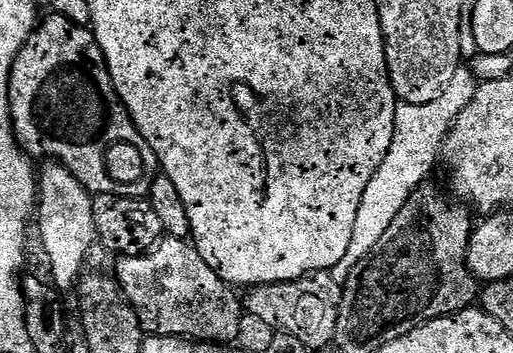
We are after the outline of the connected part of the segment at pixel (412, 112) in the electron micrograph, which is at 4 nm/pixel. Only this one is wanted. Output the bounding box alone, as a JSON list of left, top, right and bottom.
[328,68,479,283]

